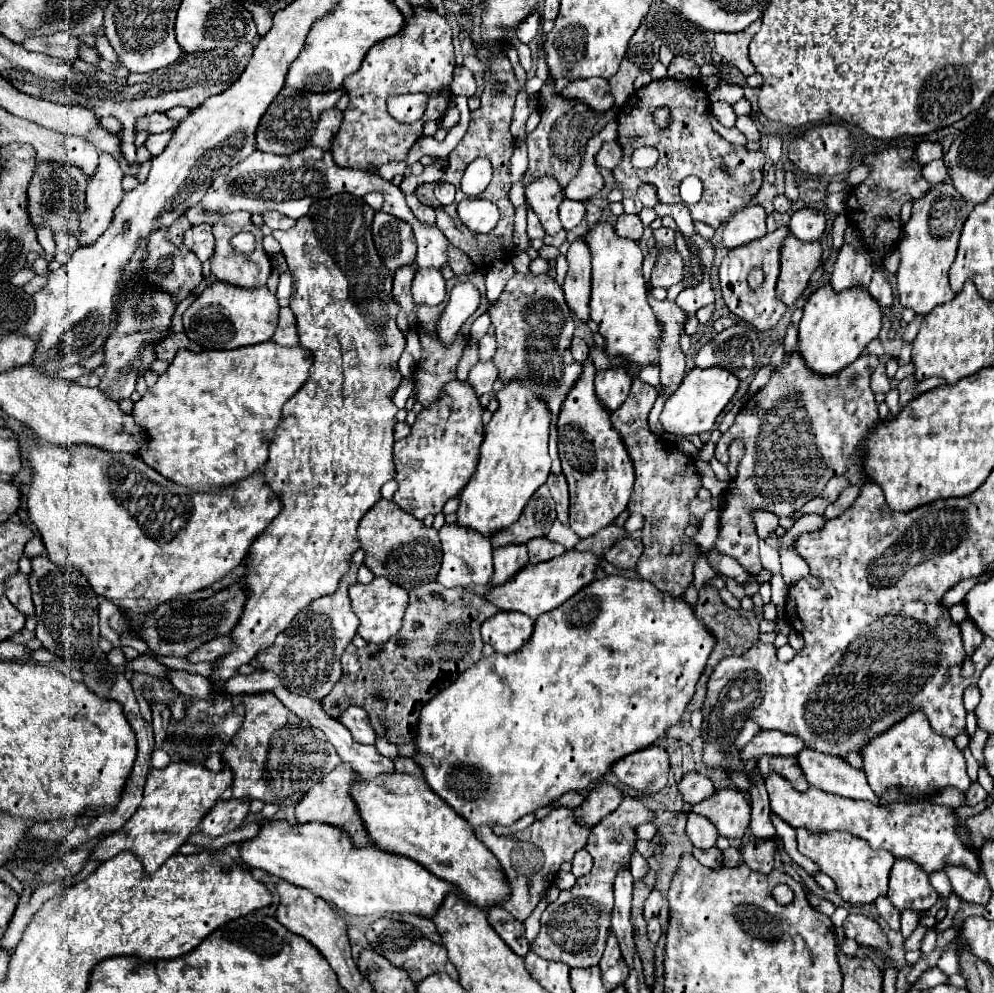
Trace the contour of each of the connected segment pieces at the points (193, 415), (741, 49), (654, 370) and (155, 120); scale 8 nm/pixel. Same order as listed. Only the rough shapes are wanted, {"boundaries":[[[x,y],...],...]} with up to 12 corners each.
{"boundaries":[[[177,351],[133,405],[139,457],[191,491],[267,463],[313,355]],[[757,19],[737,33],[715,33],[717,53],[745,77],[755,73],[749,41],[759,31]],[[649,365],[637,372],[642,381],[661,391],[658,365]],[[163,113],[137,119],[135,133],[161,133],[175,129],[179,121],[167,119]]]}

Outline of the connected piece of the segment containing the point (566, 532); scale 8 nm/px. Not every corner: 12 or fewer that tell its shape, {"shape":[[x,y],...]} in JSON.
{"shape":[[553,523],[547,539],[567,551],[579,541],[569,527]]}

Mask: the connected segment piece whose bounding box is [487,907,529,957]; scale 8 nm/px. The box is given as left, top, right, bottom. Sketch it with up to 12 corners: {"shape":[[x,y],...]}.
{"shape":[[503,907],[487,919],[499,937],[519,955],[529,953],[525,927]]}

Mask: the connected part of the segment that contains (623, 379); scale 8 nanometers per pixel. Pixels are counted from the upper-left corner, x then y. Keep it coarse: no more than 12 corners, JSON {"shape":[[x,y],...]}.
{"shape":[[623,367],[597,371],[597,397],[615,411],[633,379]]}

